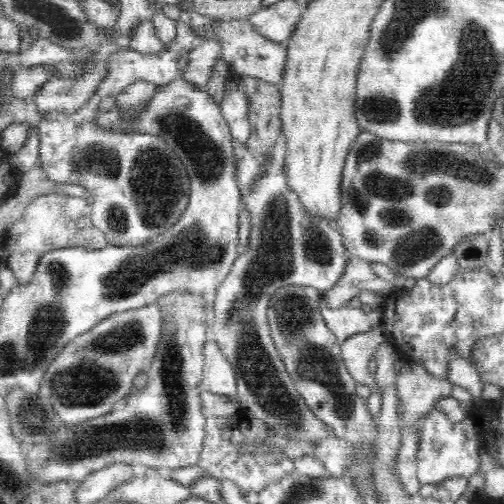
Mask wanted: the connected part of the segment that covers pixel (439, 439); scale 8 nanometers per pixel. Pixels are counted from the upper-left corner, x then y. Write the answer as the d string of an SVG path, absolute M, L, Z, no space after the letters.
M485 402L484 406L472 406L467 422L452 423L445 412L434 408L417 425L419 426L417 477L420 484L434 484L447 478L464 477L467 479L479 471L481 457L478 448L487 449L500 439L500 420L498 404Z

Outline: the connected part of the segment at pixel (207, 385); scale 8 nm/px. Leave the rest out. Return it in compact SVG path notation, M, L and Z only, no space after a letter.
M211 337L205 342L203 354L203 380L199 390L202 393L237 397L237 379L233 367Z

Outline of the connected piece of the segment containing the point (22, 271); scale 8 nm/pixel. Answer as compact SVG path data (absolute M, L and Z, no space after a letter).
M56 192L38 196L28 204L22 218L14 222L2 235L2 264L15 274L18 285L30 282L40 257L51 250L68 246L84 246L90 250L98 250L106 246L106 236L92 236L92 207L92 196L74 197Z

